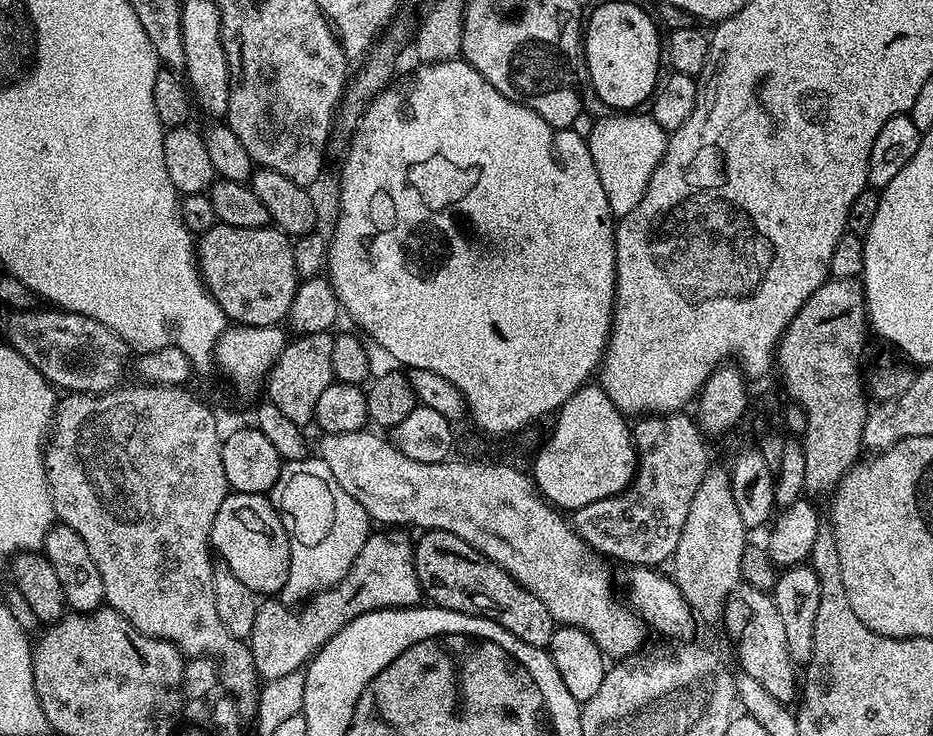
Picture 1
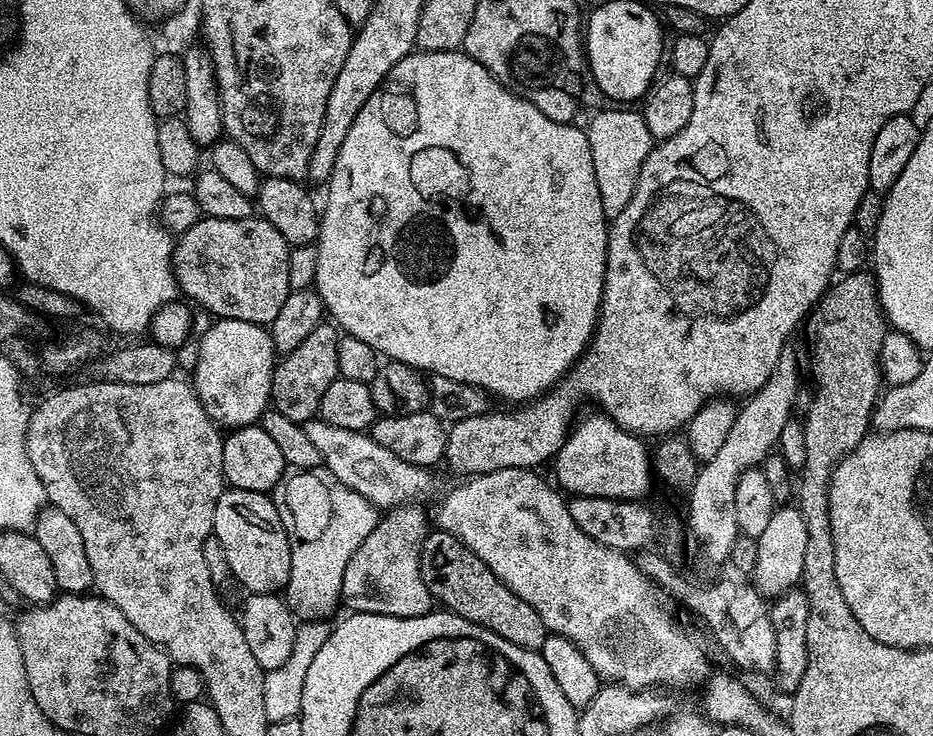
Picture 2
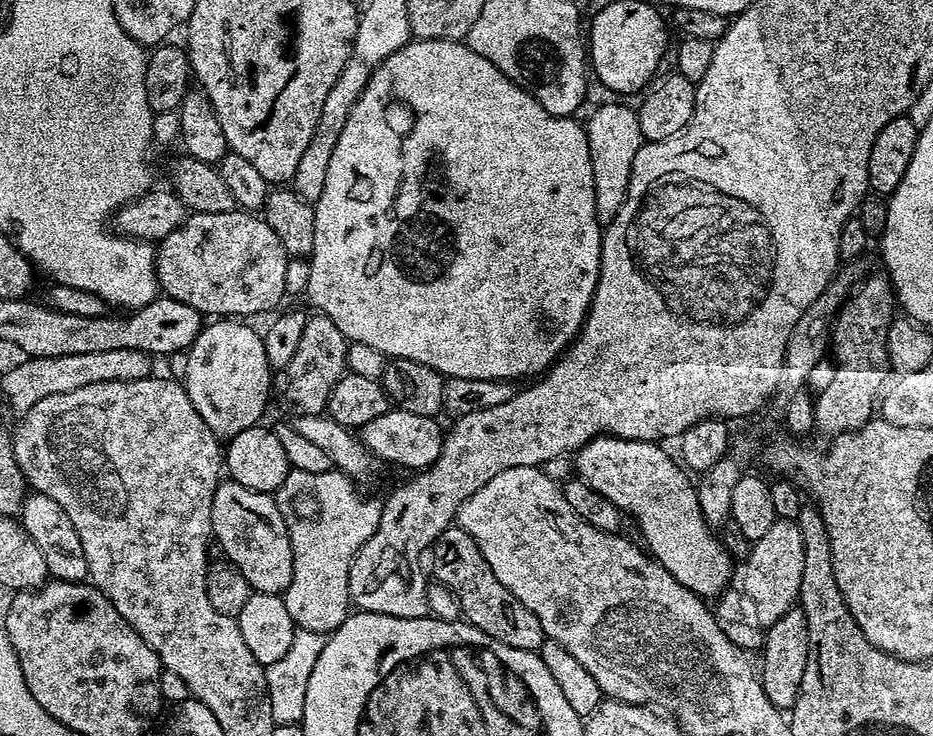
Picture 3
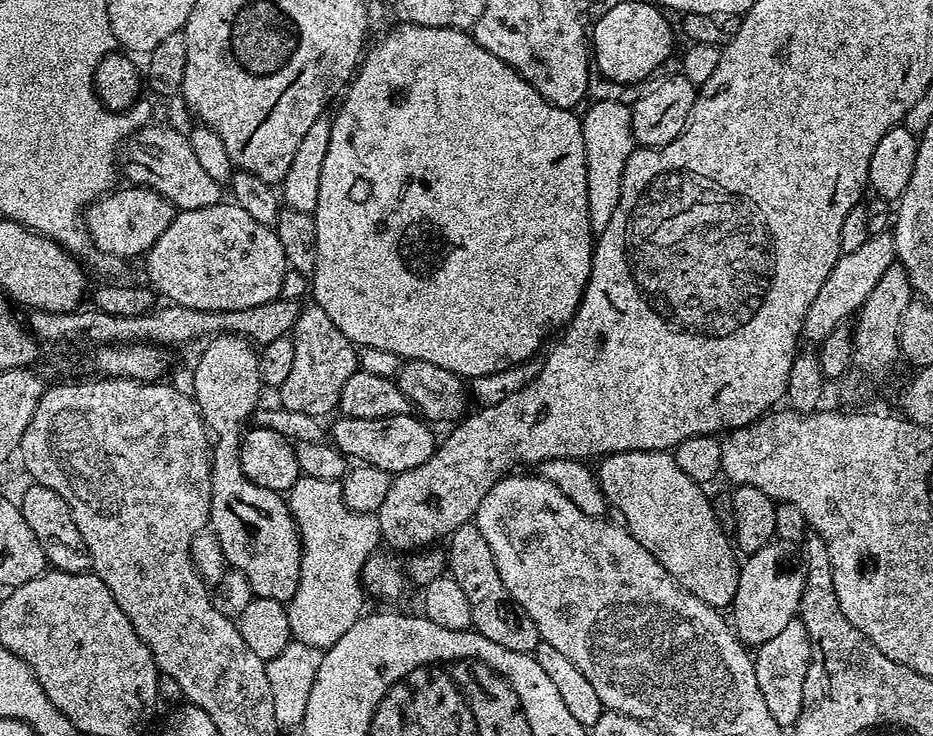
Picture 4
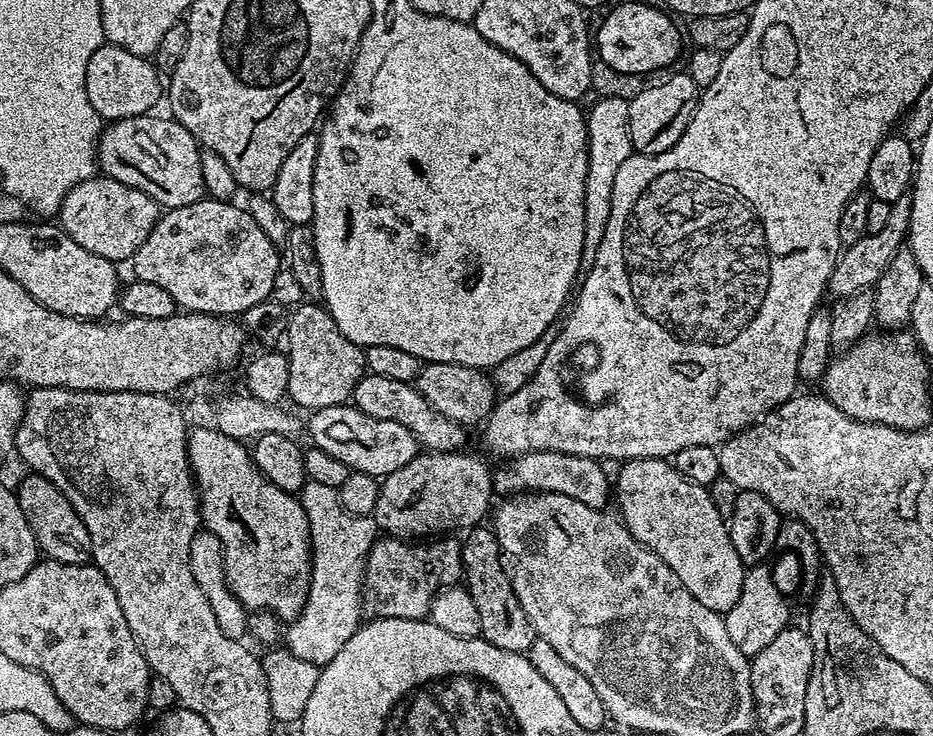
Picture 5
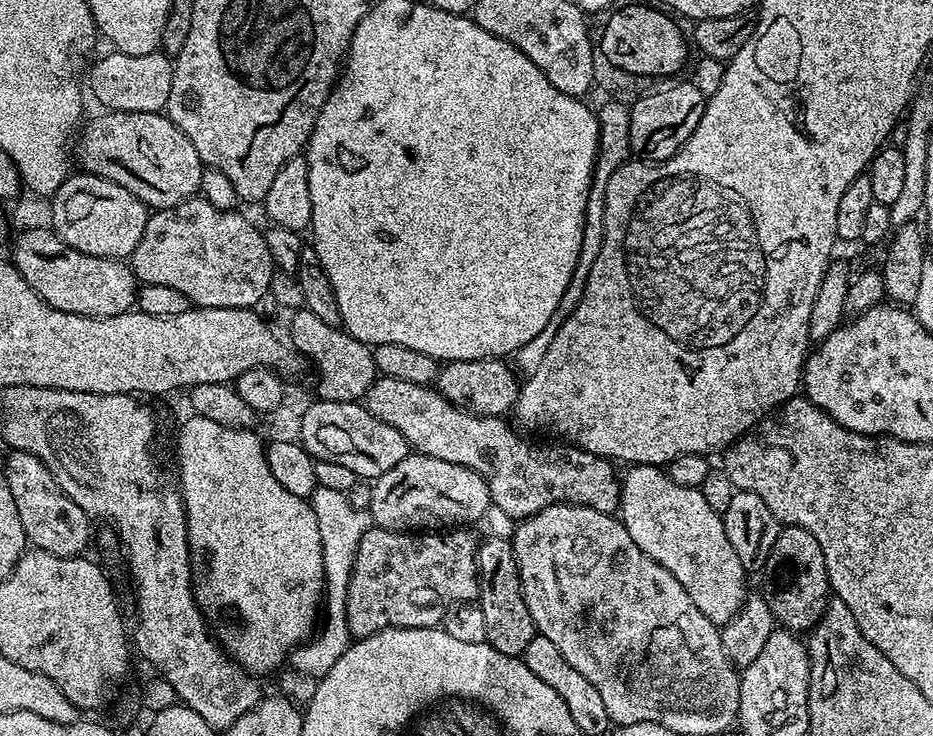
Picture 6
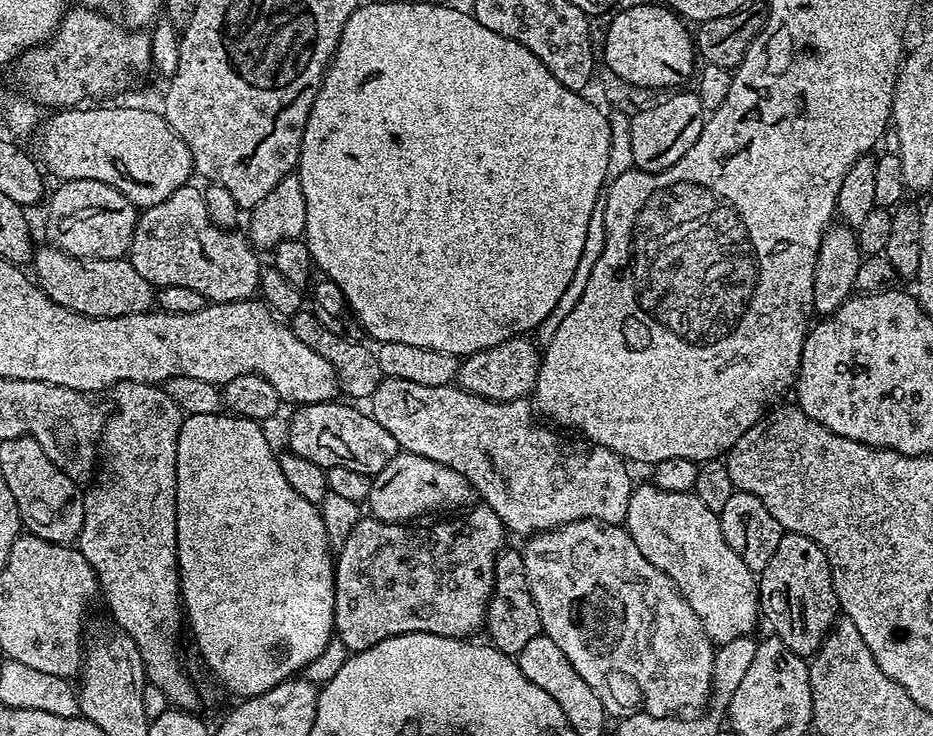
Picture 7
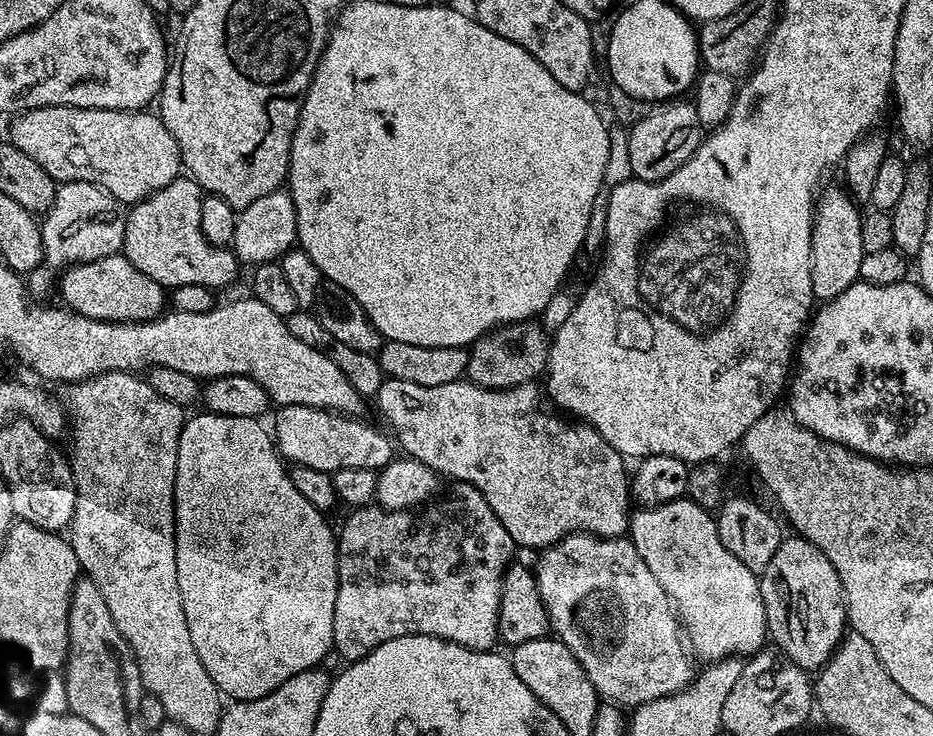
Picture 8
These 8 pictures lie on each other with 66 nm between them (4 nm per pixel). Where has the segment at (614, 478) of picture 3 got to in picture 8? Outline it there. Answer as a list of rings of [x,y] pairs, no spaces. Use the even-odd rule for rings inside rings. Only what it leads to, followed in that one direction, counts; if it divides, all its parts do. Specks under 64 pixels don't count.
[[[689,498],[644,506],[638,511],[641,512],[633,511],[630,516],[631,542],[638,554],[642,554],[646,566],[650,566],[650,574],[658,578],[658,586],[666,590],[672,601],[687,647],[704,662],[725,660],[727,656],[748,658],[765,647],[769,633],[757,573],[746,570],[746,566],[722,546],[722,538],[716,533],[715,515]]]

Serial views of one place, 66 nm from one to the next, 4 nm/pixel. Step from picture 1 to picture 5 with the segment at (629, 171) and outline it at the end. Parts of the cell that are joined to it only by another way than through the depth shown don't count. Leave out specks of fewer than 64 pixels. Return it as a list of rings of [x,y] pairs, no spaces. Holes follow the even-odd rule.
[[[606,96],[600,99],[587,116],[588,158],[585,197],[583,198],[583,246],[581,273],[588,272],[597,258],[598,247],[602,244],[606,222],[610,218],[610,199],[613,194],[614,177],[626,158],[633,155],[629,130],[629,104],[625,97]]]

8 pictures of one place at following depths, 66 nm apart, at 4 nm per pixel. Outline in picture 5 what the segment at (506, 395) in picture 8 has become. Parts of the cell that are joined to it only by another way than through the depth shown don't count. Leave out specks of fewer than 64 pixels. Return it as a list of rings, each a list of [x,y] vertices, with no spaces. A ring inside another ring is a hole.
[[[365,374],[358,386],[354,386],[351,403],[362,414],[370,414],[370,418],[382,418],[386,422],[399,422],[401,426],[406,426],[406,430],[410,430],[410,434],[414,434],[417,442],[427,451],[459,452],[465,447],[465,425],[454,422],[446,418],[446,414],[434,410],[434,406],[430,406],[430,402],[422,398],[420,391],[412,384],[394,382],[394,378]],[[528,452],[524,456],[509,459],[505,468],[496,468],[494,488],[501,497],[511,498],[517,494],[553,492],[566,494],[566,498],[578,498],[591,508],[607,509],[610,504],[610,476],[603,472],[601,461],[571,456],[561,452]]]

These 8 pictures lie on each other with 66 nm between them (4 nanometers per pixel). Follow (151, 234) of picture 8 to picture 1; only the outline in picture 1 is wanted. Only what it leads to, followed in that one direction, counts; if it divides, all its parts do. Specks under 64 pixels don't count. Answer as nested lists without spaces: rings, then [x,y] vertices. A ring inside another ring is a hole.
[[[216,223],[213,228],[199,233],[196,244],[196,259],[200,277],[208,287],[208,293],[218,302],[229,321],[246,327],[270,327],[279,325],[290,310],[290,302],[296,293],[298,277],[294,266],[292,240],[275,226],[266,228],[239,228]]]

